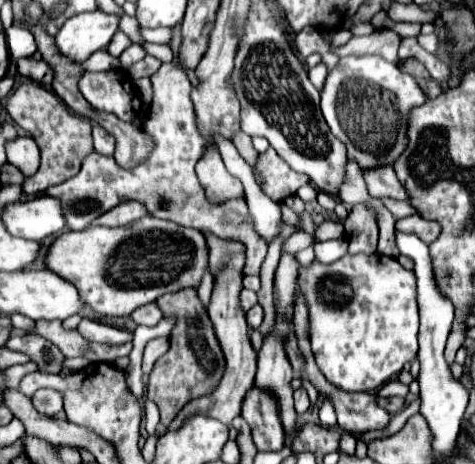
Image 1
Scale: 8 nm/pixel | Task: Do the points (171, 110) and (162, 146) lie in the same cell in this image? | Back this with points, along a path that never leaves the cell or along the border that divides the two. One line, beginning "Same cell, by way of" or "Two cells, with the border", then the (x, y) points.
Same cell, by way of (169, 129)

